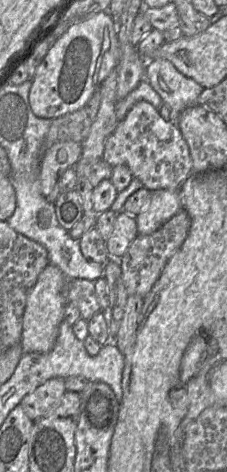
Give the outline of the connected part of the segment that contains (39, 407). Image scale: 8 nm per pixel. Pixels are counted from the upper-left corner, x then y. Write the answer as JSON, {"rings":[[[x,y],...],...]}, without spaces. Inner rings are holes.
{"rings":[[[52,378],[24,396],[20,406],[26,415],[35,421],[51,412],[66,391],[65,378]]]}

